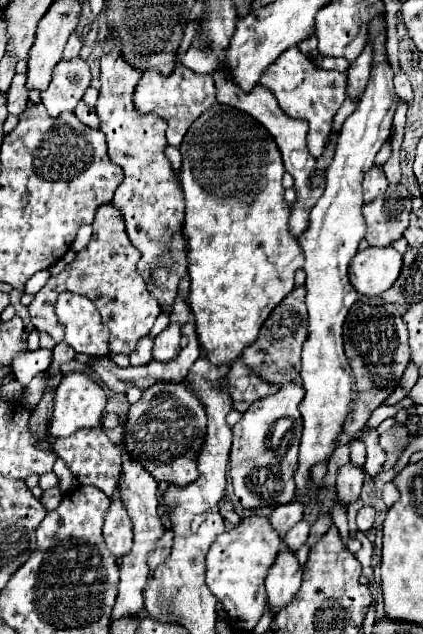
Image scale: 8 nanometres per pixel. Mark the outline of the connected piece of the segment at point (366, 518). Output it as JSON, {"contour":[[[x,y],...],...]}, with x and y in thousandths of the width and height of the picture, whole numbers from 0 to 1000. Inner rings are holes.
{"contour":[[[858,798],[849,808],[844,808],[844,833],[853,839],[872,839],[887,826],[887,801],[882,798]]]}

